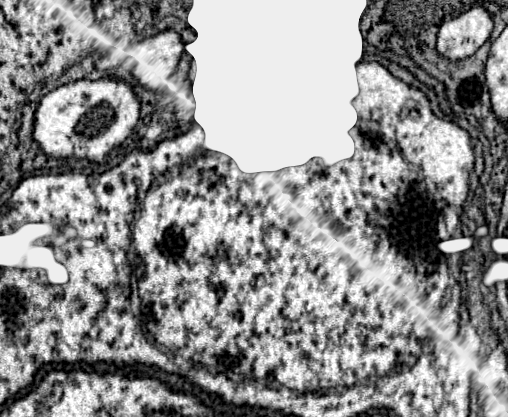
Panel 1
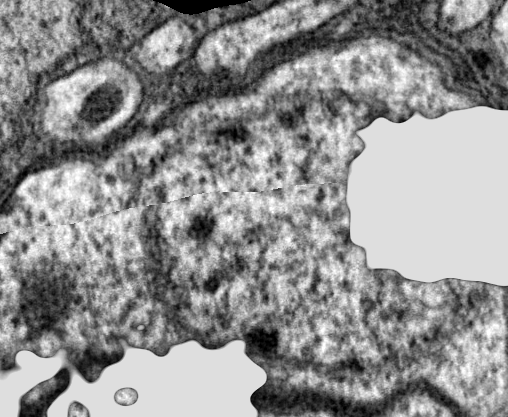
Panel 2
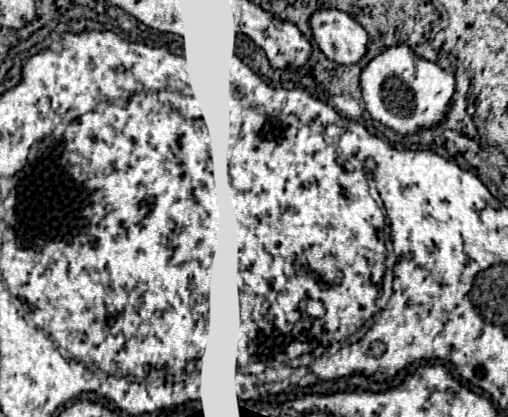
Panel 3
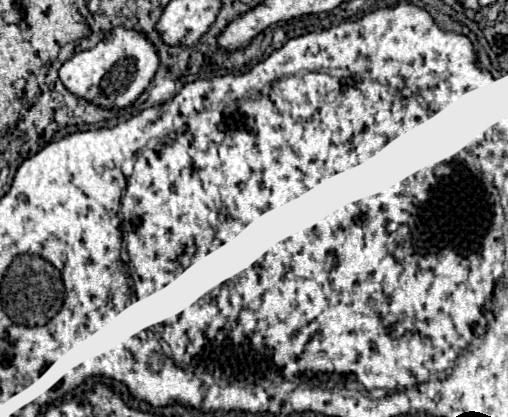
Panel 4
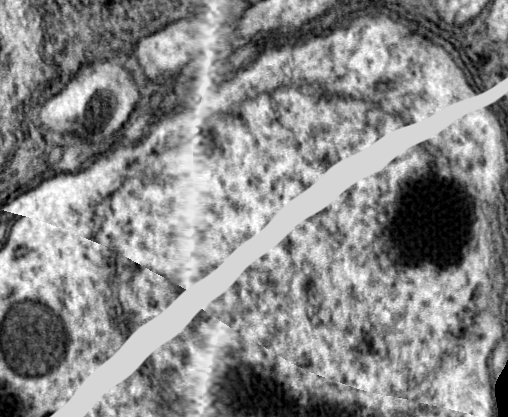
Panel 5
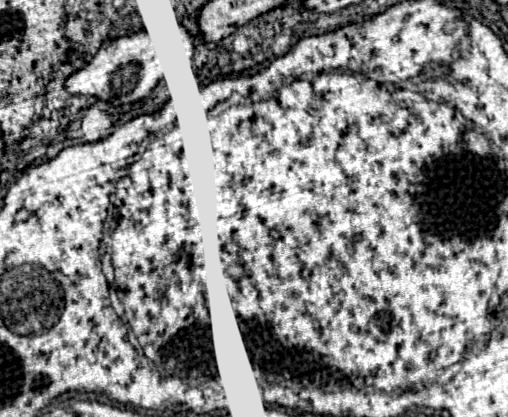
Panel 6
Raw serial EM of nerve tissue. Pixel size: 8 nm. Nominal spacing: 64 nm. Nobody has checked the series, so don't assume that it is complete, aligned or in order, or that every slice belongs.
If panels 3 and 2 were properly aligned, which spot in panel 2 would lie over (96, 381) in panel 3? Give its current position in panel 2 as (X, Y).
(412, 378)

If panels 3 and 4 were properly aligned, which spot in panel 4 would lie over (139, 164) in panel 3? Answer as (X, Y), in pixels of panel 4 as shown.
(351, 150)

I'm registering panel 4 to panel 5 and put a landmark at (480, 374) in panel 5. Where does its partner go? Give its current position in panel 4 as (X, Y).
(506, 376)

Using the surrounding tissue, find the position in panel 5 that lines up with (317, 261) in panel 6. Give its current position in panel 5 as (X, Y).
(294, 293)

